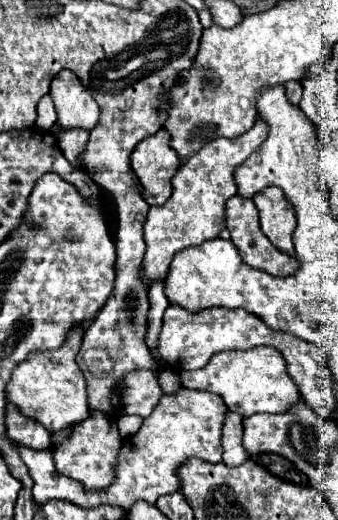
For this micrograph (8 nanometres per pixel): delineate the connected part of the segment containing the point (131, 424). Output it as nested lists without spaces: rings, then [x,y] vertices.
[[[125,415],[125,417],[119,417],[117,425],[119,425],[119,431],[121,431],[123,437],[131,437],[131,435],[135,435],[141,429],[143,417],[139,417],[139,415]]]

